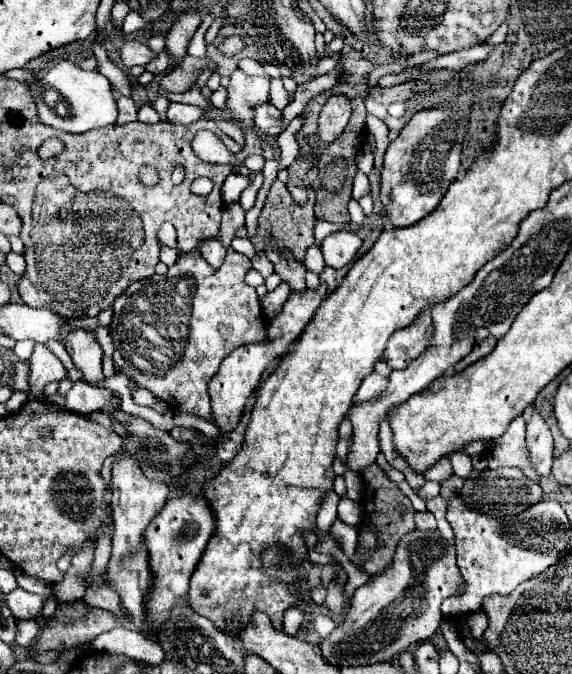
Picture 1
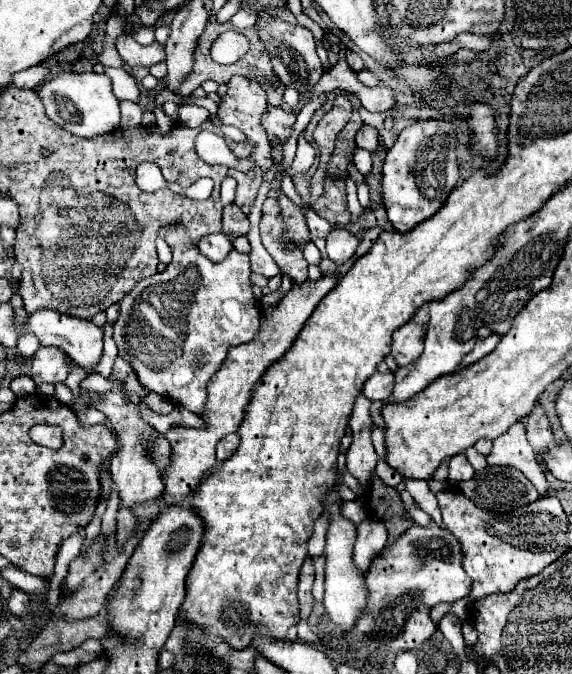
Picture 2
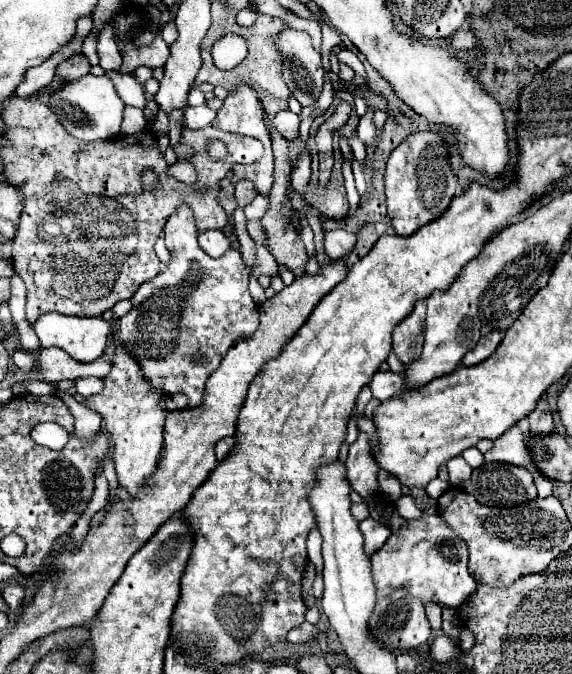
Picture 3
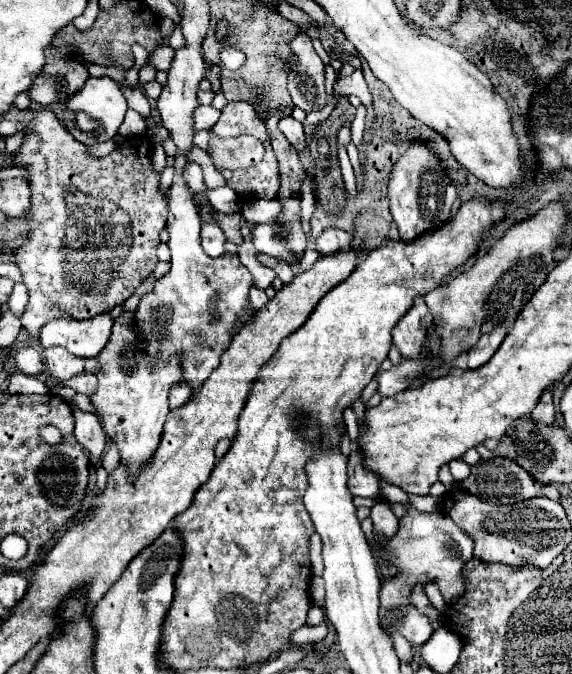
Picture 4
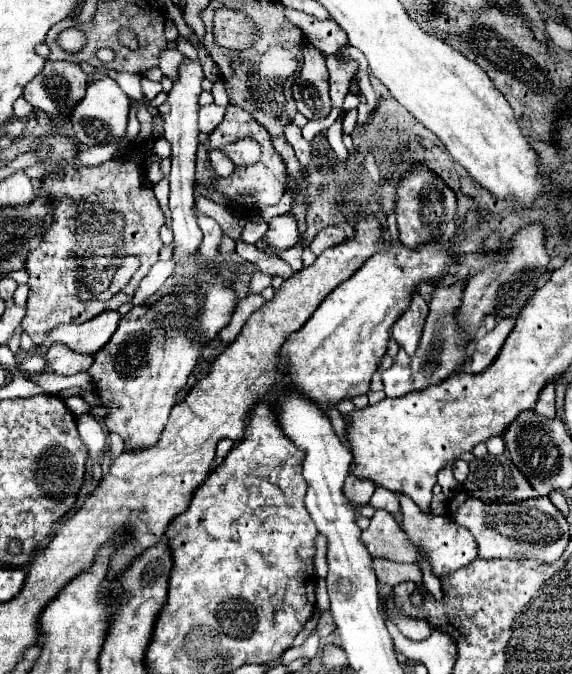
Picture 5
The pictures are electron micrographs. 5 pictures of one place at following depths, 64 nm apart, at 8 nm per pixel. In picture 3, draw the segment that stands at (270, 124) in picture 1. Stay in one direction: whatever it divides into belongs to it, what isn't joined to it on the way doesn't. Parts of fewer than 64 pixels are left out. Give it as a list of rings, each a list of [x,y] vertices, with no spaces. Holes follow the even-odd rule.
[[[284,110],[284,112],[278,112],[276,118],[274,118],[274,124],[278,128],[278,132],[286,138],[286,140],[296,140],[300,130],[300,118],[296,114],[292,114],[290,110]]]

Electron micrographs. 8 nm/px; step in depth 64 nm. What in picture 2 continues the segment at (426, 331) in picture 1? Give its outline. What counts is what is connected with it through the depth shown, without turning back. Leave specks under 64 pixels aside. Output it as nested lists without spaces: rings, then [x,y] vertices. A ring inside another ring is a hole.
[[[418,308],[418,312],[404,324],[400,330],[392,334],[392,356],[396,358],[398,366],[408,366],[416,360],[424,346],[424,332],[428,322],[428,310]]]

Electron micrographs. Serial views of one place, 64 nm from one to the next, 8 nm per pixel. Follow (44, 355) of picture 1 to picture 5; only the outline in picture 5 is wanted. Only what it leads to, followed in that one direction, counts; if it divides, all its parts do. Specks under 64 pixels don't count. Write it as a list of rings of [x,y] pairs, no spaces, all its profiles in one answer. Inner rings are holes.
[[[60,342],[52,344],[46,352],[48,368],[54,370],[56,374],[62,374],[62,376],[86,372],[92,366],[92,360],[94,360],[92,356],[72,352],[72,350],[68,350],[66,344],[60,344]]]

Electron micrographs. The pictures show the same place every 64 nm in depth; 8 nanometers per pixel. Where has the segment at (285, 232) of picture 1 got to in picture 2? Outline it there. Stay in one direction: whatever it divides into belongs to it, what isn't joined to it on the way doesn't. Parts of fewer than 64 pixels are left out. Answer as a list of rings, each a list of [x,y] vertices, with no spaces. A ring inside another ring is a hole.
[[[280,192],[280,196],[278,196],[278,204],[280,204],[280,210],[282,210],[284,224],[286,224],[286,236],[290,236],[292,242],[294,242],[298,248],[304,248],[304,244],[310,240],[310,230],[308,230],[308,226],[306,226],[304,214],[302,214],[300,208],[296,208],[282,192]]]

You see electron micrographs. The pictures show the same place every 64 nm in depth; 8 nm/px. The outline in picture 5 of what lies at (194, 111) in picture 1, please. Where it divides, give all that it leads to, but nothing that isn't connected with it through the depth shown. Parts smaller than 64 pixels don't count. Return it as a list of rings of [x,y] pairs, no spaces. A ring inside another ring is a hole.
[[[210,104],[210,106],[204,106],[200,108],[200,118],[198,118],[198,124],[200,124],[200,132],[206,132],[210,134],[224,118],[224,112],[226,108],[222,106],[216,106],[216,104]]]

